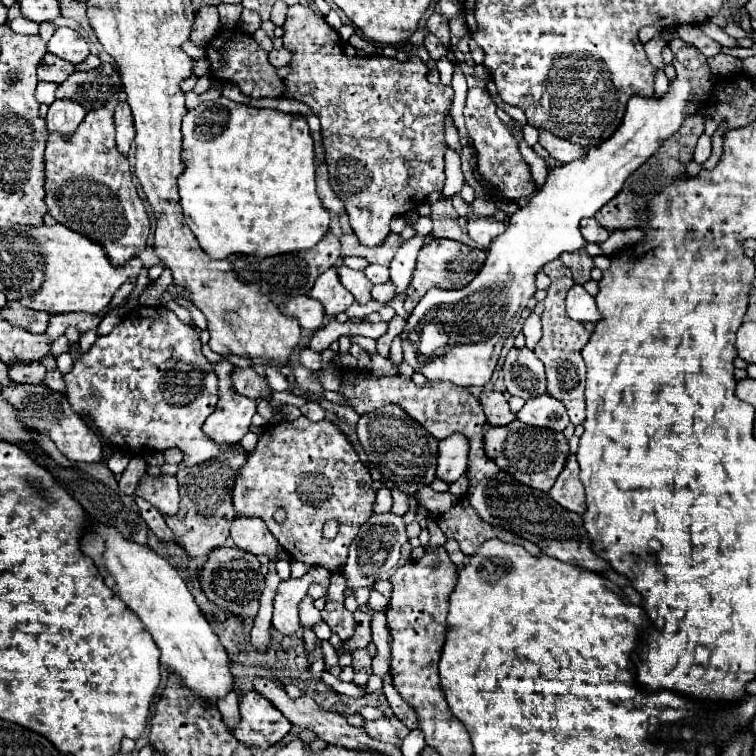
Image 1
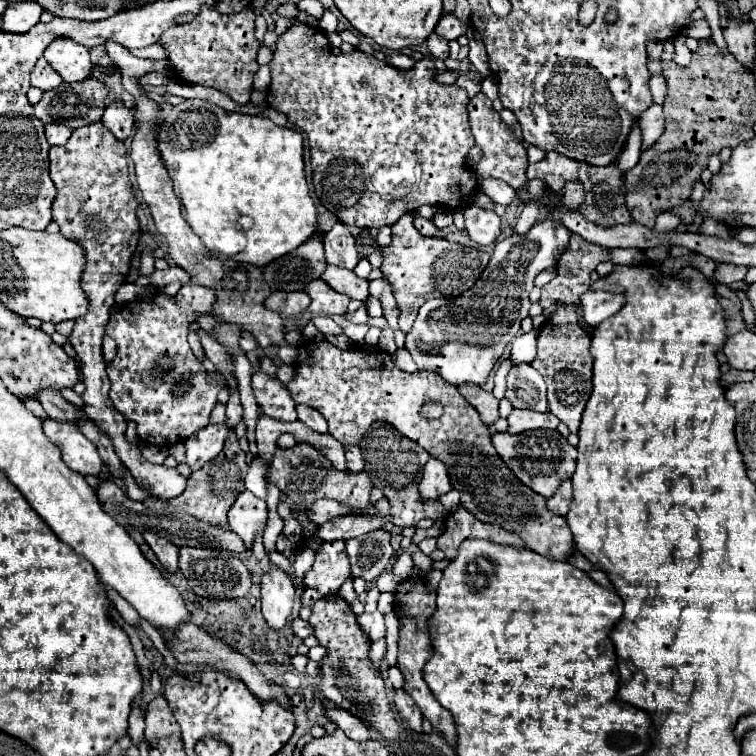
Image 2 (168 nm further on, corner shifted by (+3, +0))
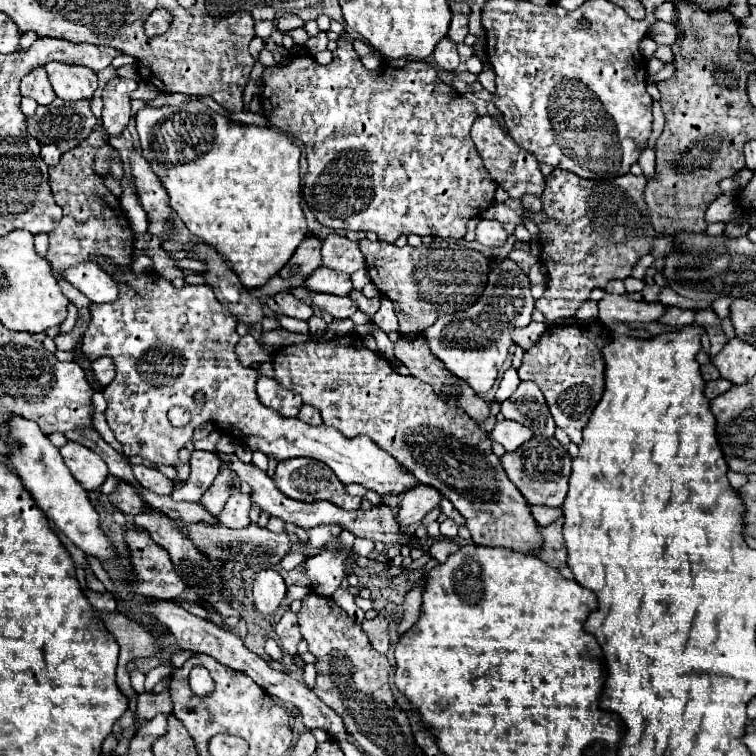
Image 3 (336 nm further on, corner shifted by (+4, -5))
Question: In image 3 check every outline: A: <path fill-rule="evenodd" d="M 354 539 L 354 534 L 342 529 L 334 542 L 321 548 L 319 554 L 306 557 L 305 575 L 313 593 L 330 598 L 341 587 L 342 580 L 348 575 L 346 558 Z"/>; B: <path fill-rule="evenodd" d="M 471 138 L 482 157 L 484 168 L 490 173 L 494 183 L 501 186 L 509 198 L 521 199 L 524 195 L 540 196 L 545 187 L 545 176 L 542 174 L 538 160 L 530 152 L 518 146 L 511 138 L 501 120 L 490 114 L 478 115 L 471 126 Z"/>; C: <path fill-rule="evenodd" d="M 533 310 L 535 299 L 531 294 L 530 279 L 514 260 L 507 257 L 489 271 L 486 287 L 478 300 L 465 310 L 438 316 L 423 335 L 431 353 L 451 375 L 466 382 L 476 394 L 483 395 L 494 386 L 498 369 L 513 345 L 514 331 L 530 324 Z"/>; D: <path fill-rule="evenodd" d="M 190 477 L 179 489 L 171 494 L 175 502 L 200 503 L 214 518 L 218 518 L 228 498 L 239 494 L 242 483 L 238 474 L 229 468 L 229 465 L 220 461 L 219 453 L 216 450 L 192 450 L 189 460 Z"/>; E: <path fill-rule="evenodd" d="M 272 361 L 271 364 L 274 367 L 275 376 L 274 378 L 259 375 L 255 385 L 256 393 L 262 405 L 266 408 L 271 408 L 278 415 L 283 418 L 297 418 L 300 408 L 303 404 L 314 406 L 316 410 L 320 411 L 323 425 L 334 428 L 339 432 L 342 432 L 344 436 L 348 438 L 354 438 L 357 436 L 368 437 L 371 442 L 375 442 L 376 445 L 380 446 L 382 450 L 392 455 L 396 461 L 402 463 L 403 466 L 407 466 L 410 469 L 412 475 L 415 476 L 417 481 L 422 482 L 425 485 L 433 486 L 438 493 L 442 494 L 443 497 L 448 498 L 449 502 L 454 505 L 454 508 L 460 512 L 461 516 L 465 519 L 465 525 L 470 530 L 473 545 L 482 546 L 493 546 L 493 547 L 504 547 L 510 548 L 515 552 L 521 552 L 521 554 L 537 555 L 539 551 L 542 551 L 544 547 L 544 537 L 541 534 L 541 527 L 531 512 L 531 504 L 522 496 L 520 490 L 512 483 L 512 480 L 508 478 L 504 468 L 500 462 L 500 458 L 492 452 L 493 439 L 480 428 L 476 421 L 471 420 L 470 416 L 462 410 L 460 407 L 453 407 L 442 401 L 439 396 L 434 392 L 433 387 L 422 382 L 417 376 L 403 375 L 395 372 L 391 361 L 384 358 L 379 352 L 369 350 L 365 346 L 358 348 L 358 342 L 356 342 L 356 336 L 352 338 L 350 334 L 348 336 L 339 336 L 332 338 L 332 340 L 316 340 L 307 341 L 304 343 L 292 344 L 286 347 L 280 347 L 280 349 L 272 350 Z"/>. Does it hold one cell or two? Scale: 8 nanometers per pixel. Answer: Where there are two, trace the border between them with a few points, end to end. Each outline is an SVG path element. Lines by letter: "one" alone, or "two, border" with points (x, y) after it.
A: one
B: one
C: one
D: two, border (224, 464), (219, 468), (211, 484), (201, 495), (199, 502)
E: two, border (273, 378), (283, 387), (296, 393), (303, 403)

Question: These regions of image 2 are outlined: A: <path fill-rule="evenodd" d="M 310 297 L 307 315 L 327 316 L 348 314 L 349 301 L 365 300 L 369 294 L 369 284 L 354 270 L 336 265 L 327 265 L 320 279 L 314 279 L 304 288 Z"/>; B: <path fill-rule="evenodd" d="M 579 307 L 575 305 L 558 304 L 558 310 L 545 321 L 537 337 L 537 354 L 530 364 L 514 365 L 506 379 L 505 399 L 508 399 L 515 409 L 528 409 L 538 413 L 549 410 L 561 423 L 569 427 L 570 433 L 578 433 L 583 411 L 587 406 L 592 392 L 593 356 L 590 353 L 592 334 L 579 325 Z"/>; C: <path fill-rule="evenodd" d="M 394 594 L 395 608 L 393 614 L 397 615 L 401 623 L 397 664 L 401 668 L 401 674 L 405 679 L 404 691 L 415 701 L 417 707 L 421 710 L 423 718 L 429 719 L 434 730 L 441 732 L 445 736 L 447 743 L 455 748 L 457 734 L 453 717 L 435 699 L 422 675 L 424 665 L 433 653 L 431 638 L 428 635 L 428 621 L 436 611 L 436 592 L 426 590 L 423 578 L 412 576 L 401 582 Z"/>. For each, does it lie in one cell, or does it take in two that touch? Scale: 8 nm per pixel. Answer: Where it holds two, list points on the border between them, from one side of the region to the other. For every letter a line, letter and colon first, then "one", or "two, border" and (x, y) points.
A: two, border (320, 279), (338, 292), (344, 293), (350, 299)
B: two, border (529, 364), (541, 375), (545, 382), (545, 396), (548, 409)
C: one

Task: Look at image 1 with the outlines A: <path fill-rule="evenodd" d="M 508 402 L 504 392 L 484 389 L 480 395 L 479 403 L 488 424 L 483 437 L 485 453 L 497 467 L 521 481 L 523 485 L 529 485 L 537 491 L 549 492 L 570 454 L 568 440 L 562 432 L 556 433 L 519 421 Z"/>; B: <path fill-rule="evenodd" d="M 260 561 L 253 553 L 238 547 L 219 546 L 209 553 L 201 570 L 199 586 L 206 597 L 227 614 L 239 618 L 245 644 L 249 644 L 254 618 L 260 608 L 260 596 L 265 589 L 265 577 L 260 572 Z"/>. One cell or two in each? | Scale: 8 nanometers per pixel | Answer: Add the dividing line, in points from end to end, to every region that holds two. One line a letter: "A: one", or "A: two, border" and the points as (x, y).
A: two, border (517, 418), (514, 418), (507, 424), (488, 426)
B: one

